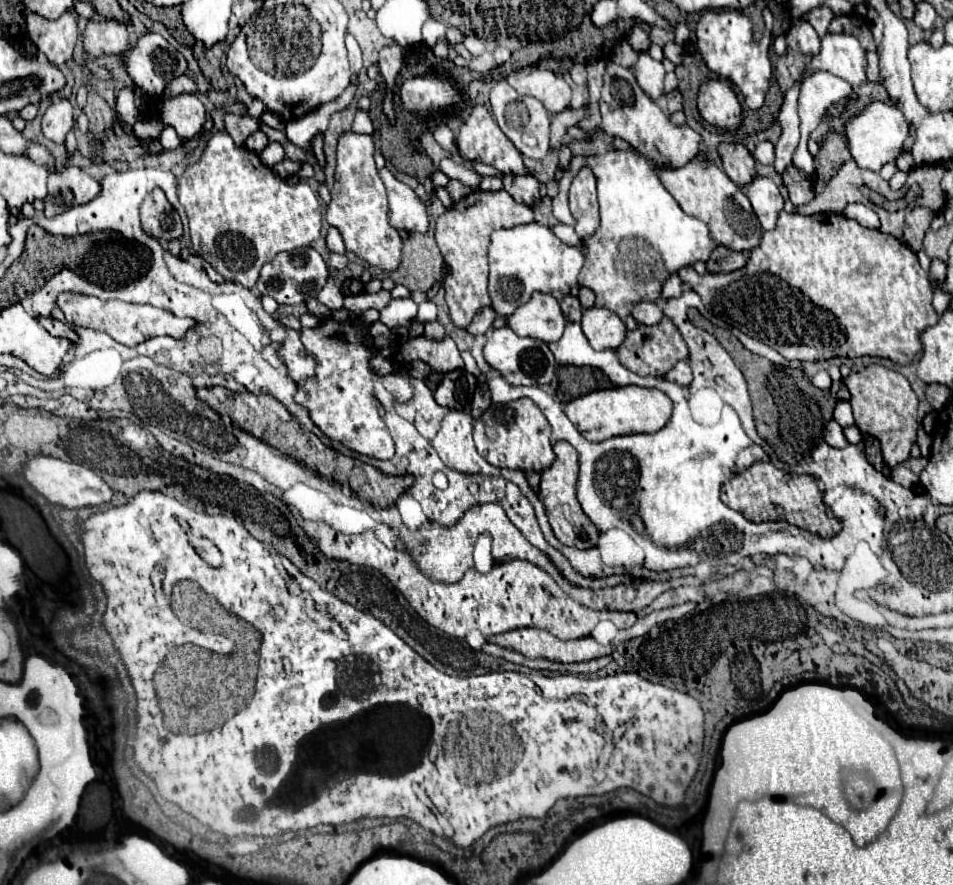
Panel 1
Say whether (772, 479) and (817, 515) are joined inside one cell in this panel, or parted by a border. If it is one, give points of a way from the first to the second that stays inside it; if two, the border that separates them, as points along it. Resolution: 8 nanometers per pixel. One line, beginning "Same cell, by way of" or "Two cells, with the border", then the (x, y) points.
Same cell, by way of (795, 505), (812, 510)

